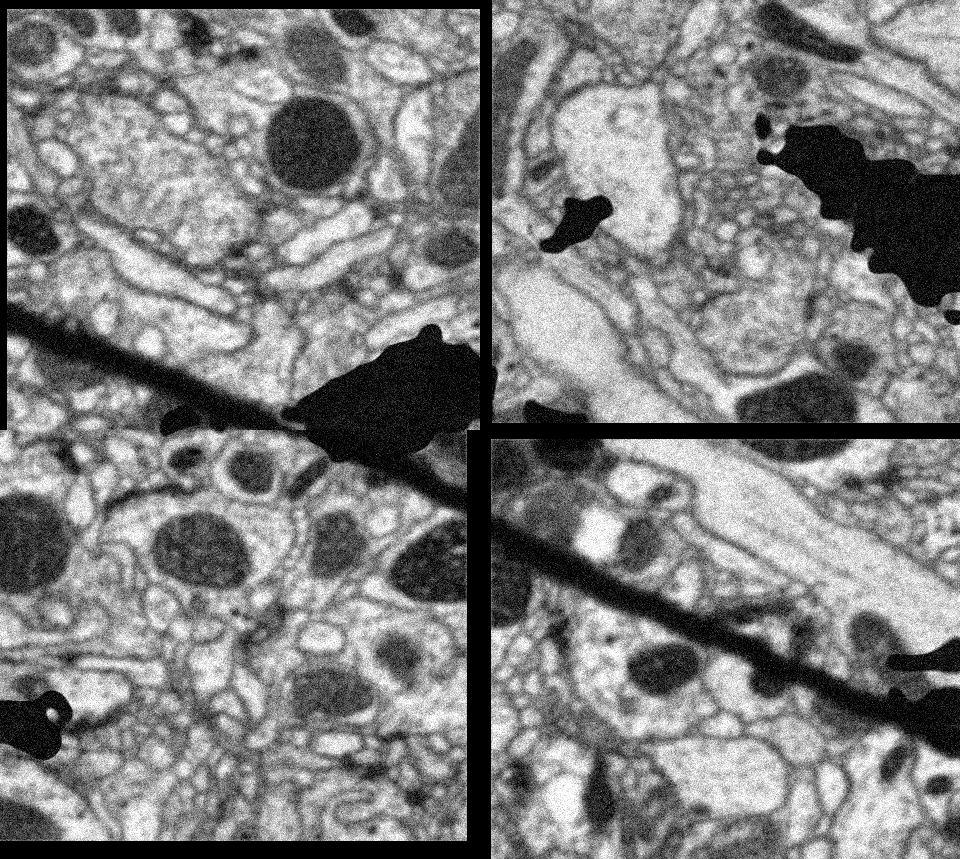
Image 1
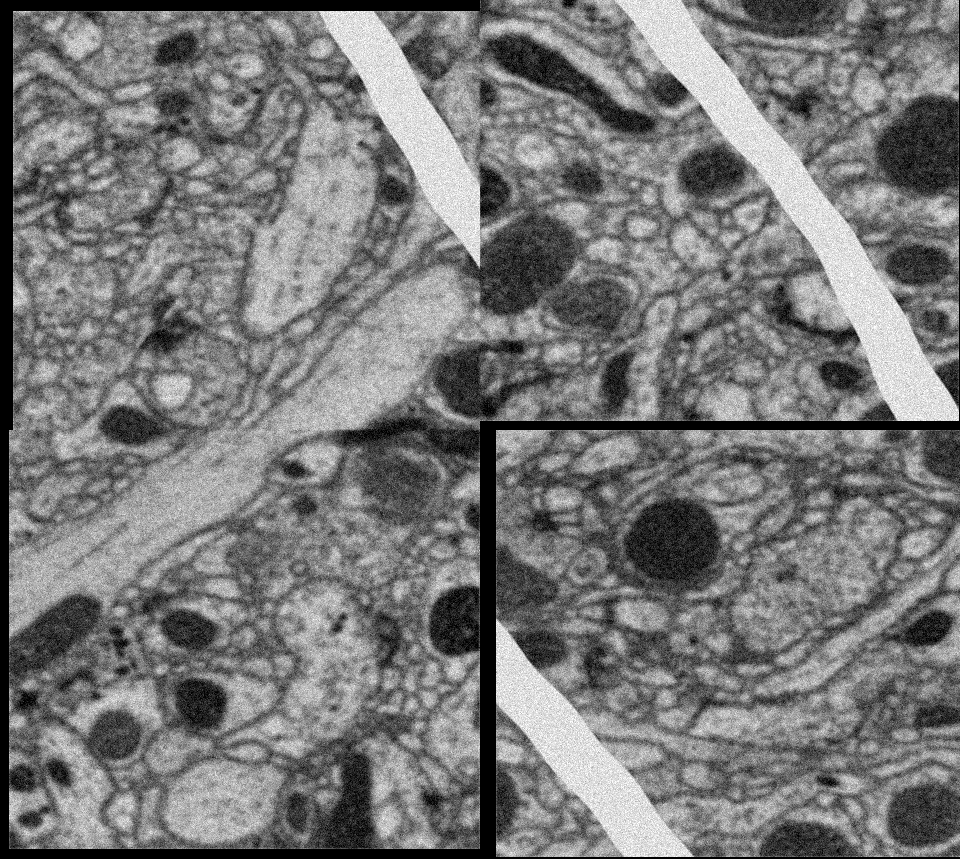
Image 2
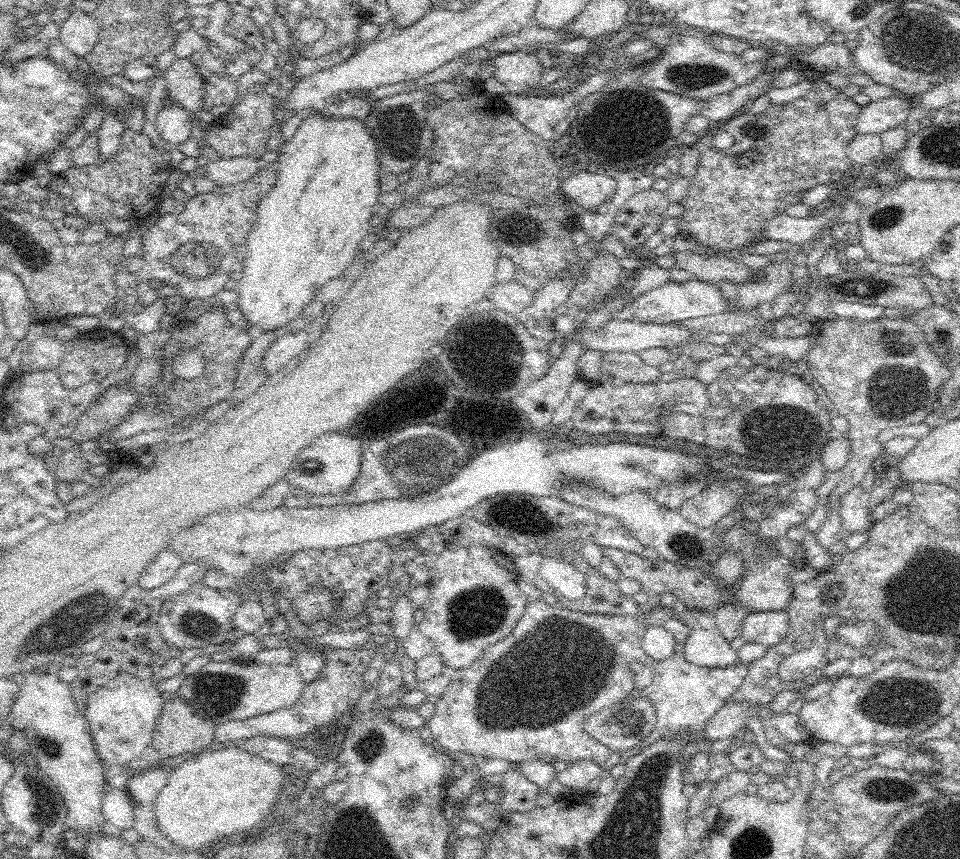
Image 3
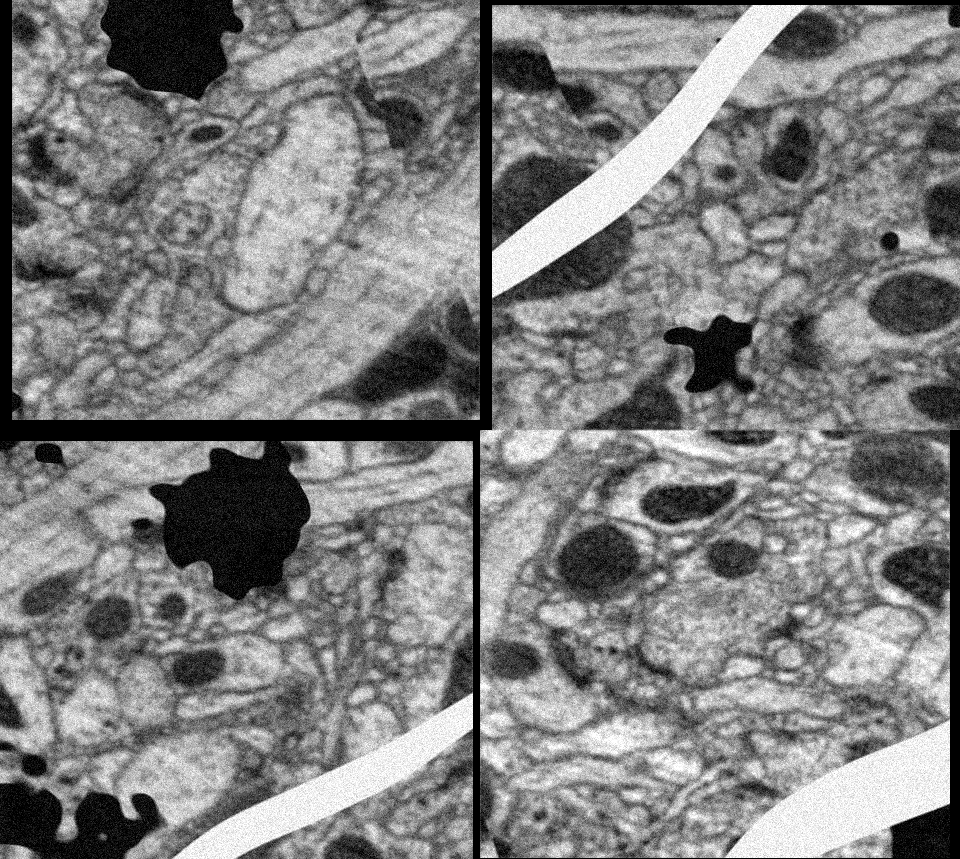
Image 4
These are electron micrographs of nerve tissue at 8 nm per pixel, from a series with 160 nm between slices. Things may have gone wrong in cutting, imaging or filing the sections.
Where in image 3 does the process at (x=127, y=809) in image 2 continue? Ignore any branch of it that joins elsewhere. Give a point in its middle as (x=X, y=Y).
(x=116, y=807)

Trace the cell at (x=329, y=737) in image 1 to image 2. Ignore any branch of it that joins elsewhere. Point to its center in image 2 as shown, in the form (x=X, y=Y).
(x=563, y=352)

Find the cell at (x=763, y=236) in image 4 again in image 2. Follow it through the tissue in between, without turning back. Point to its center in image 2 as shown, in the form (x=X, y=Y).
(x=747, y=218)

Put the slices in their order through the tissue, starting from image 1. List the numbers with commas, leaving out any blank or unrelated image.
1, 2, 3, 4

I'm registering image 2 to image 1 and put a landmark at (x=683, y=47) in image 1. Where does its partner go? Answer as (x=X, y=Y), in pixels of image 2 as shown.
(x=290, y=65)

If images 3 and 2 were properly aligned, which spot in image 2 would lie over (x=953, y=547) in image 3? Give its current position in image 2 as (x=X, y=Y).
(x=953, y=109)

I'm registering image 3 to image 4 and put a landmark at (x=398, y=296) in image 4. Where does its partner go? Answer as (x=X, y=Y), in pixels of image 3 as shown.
(x=399, y=330)

